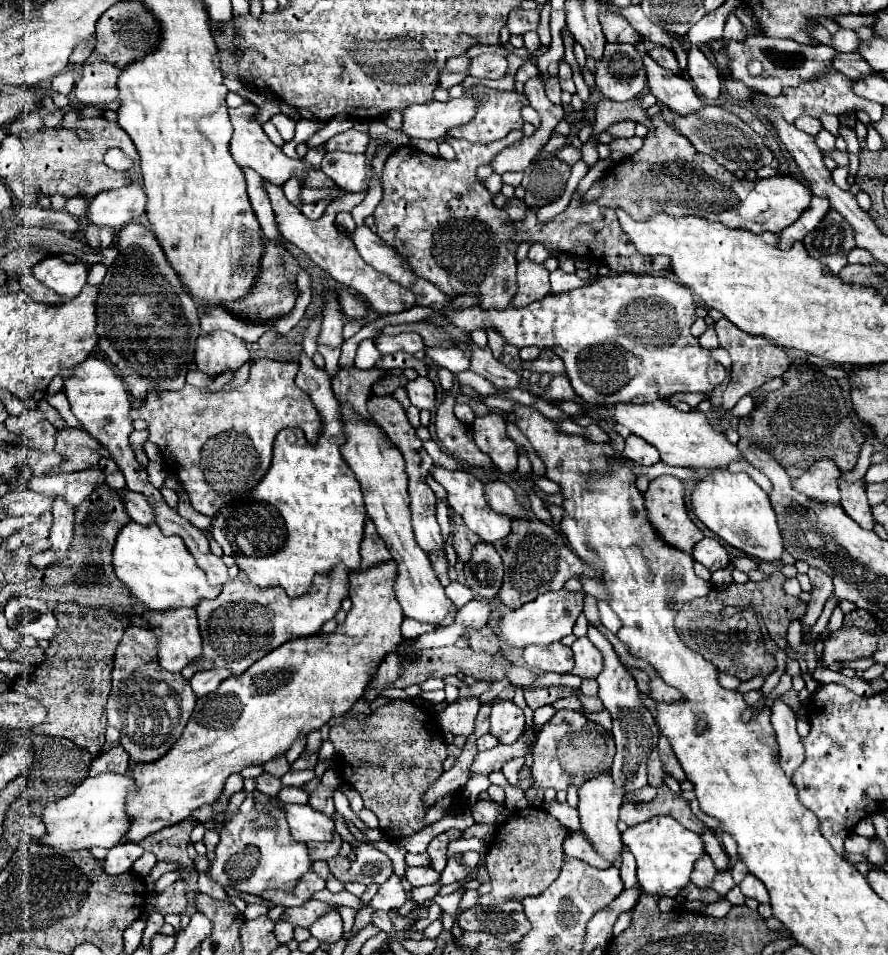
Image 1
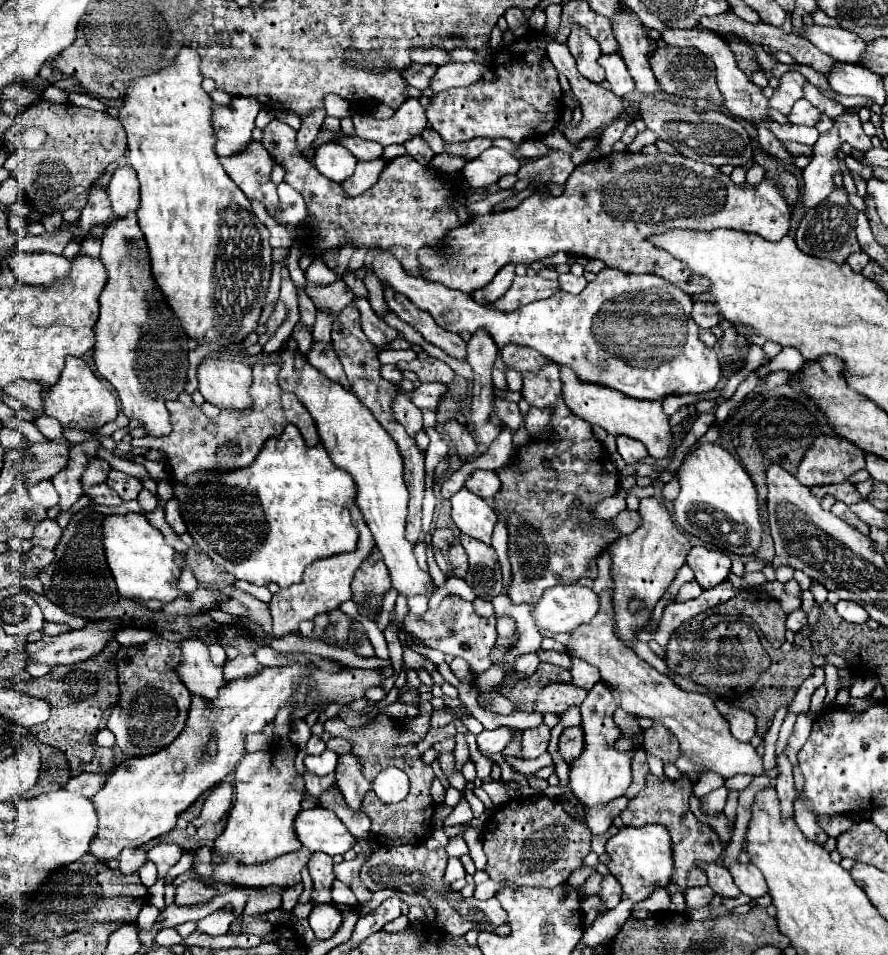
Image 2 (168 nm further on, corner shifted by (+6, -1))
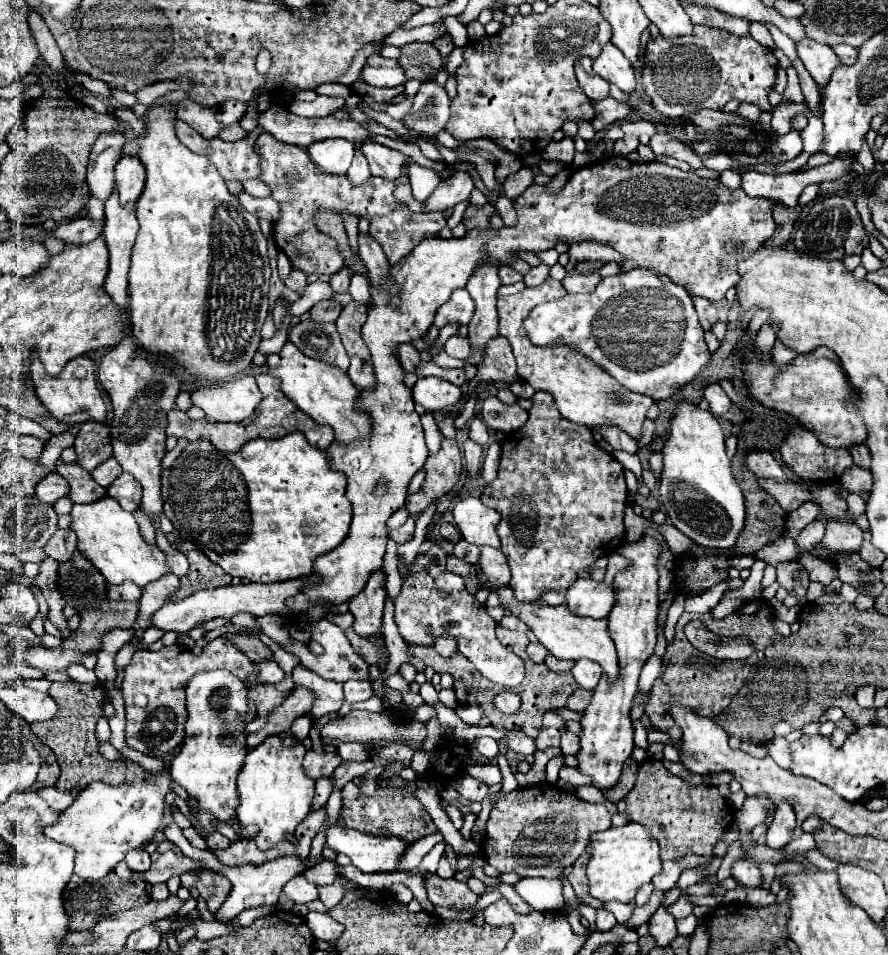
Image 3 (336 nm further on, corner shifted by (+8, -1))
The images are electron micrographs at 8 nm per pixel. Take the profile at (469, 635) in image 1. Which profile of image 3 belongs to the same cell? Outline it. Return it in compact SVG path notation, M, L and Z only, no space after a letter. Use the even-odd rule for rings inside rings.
M435 544L427 554L417 556L407 566L407 576L403 578L401 592L395 598L395 624L399 626L399 634L409 644L431 646L437 636L449 632L457 638L465 658L487 680L501 686L517 686L525 676L523 660L501 646L495 636L495 620L487 614L485 606L465 590L463 578L445 570L445 558L447 554Z

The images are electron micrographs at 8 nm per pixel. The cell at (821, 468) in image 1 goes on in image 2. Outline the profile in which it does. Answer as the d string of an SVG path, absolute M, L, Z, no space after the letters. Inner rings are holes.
M819 436L799 464L797 480L805 486L843 482L865 468L865 452L837 436Z

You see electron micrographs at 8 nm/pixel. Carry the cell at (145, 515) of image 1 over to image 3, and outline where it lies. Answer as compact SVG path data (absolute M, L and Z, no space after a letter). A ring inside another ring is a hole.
M59 458L55 462L55 470L69 482L69 486L71 486L69 498L75 504L89 504L107 494L107 490L101 488L87 470L79 470L79 466L75 466L75 464L67 464Z

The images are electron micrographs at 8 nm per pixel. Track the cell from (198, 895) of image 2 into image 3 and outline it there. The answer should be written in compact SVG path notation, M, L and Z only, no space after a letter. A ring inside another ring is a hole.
M193 872L189 878L183 876L183 882L187 888L195 888L199 896L203 896L211 912L215 912L231 892L231 882L217 872Z

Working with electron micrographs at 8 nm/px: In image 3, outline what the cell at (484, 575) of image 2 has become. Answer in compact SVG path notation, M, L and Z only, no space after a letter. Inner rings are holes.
M481 546L481 558L479 564L483 566L479 574L481 588L491 590L491 586L505 586L511 580L511 572L507 566L507 558L501 554L501 550L491 546Z

